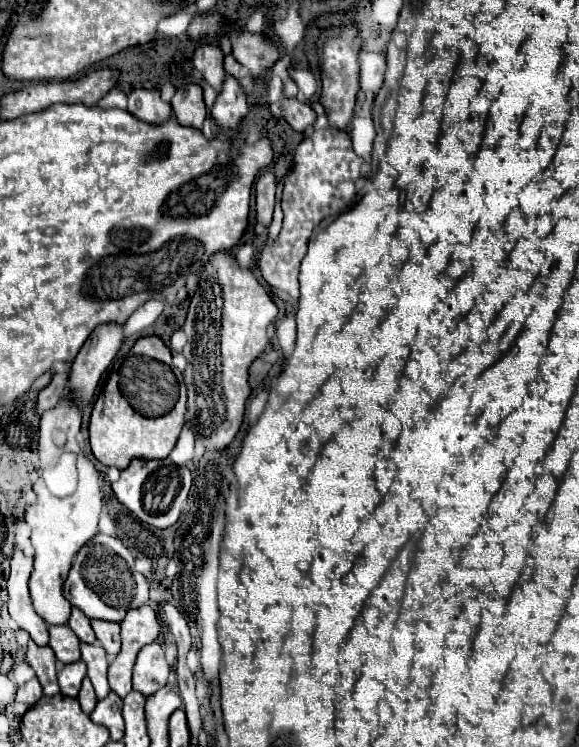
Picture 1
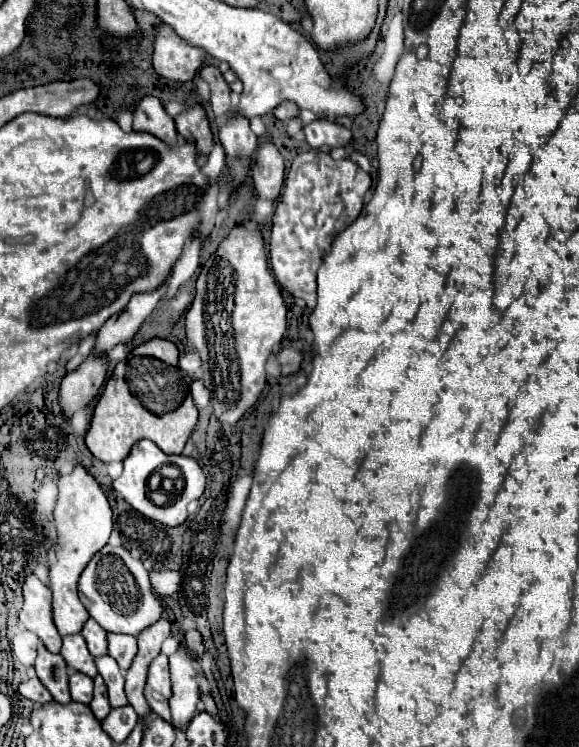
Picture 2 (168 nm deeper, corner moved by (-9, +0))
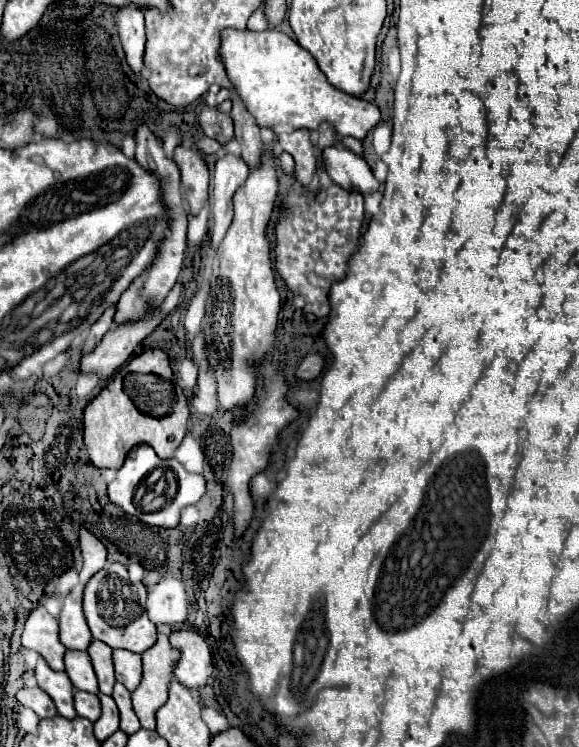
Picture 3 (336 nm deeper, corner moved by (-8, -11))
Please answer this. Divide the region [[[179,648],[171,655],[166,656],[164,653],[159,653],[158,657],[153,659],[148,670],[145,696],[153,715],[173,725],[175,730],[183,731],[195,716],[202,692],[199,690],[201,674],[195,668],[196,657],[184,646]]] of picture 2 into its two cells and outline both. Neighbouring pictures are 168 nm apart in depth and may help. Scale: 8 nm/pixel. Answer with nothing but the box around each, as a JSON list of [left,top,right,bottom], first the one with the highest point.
[[167,646,202,731],[145,653,173,725]]

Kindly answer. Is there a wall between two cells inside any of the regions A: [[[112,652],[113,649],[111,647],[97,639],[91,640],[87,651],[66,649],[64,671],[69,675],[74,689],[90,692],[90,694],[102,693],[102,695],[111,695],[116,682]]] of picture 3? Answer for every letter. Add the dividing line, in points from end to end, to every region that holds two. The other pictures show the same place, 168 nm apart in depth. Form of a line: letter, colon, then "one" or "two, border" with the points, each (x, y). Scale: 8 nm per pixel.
A: two, border (86, 651), (96, 675), (97, 686), (100, 692)

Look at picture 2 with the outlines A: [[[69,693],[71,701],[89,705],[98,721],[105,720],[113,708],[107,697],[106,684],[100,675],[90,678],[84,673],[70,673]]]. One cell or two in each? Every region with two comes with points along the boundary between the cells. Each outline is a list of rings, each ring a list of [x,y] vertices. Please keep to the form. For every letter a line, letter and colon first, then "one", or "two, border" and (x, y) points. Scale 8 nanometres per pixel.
A: two, border (93, 678), (92, 698), (89, 704)

